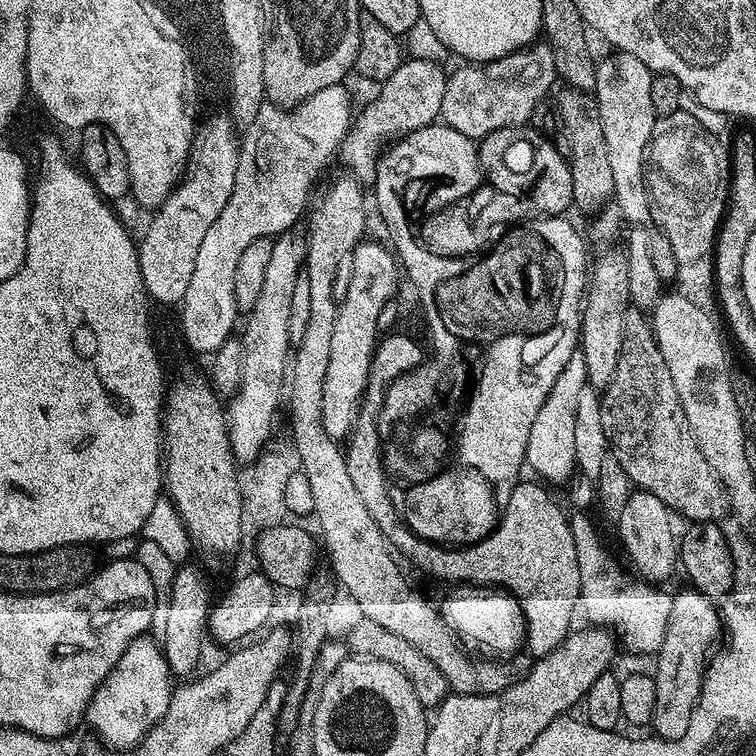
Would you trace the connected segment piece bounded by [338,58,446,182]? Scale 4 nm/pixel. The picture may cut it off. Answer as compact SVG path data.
M405 59L403 64L390 74L379 85L380 93L355 113L352 129L346 134L338 153L341 160L355 179L361 182L372 182L376 178L376 162L381 155L380 144L387 145L397 138L407 136L409 132L417 132L419 128L435 125L440 120L442 110L442 94L446 72L440 64L429 60Z

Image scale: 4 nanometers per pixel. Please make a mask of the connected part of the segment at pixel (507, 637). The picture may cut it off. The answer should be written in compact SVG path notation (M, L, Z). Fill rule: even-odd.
M504 590L472 591L476 592L460 592L442 605L442 615L448 627L469 649L485 648L490 655L496 656L492 658L517 655L526 644L525 618L520 605Z

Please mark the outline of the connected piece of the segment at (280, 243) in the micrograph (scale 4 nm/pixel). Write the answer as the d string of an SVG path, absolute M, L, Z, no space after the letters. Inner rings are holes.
M289 230L272 240L270 263L266 266L262 294L258 294L258 302L254 302L252 311L246 316L248 325L244 328L244 336L242 335L242 378L240 385L236 387L236 395L226 404L228 441L233 456L244 466L255 463L265 450L280 404L282 408L280 391L285 391L286 369L290 364L290 294L294 292L294 282L298 282L302 275L304 255L308 253L305 237L298 233L299 231Z

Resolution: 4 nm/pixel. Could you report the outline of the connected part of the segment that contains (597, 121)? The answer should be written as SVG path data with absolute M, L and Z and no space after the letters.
M567 86L561 89L556 100L556 112L560 115L560 128L568 143L566 159L572 179L572 202L577 209L580 207L582 211L591 213L613 199L614 177L610 170L610 154L606 151L606 133L602 130L602 114L592 92Z

